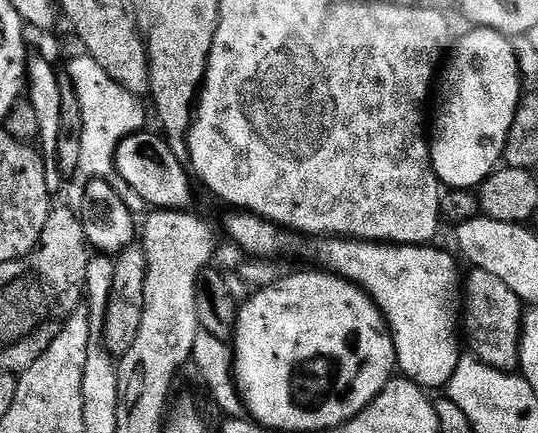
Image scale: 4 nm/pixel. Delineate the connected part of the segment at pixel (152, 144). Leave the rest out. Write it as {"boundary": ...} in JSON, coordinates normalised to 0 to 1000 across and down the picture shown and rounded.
{"boundary":[[[266,298],[253,312],[238,314],[216,344],[212,370],[223,409],[230,409],[230,418],[238,418],[238,427],[253,436],[253,446],[260,446],[260,455],[268,455],[273,480],[336,487],[355,476],[355,402],[340,370],[331,367],[327,353],[320,353],[316,333],[299,309],[284,312],[279,298]]]}

